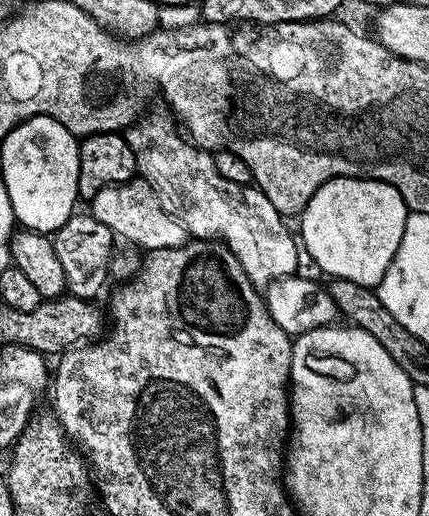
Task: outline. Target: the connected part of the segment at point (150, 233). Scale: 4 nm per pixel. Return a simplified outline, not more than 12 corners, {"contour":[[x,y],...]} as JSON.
{"contour":[[141,177],[100,189],[88,211],[146,253],[188,242]]}

